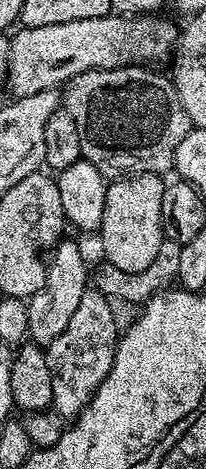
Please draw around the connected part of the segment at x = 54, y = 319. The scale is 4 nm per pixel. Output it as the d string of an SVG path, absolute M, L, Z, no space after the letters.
M68 240L58 242L47 258L45 286L28 299L29 338L42 348L50 346L55 336L60 336L63 328L67 328L72 314L75 313L75 308L79 308L79 299L83 297L83 292L90 282L91 270L90 267L85 267L85 258L81 255L80 248Z

